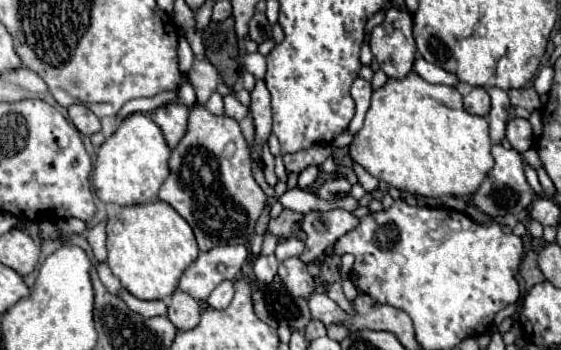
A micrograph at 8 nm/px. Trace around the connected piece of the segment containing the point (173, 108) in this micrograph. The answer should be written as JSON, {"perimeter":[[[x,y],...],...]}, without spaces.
{"perimeter":[[[171,101],[171,103],[167,103],[167,105],[161,105],[161,107],[155,111],[153,121],[161,127],[165,139],[167,139],[167,145],[169,145],[171,149],[173,149],[173,147],[181,141],[181,137],[185,135],[185,131],[187,131],[187,117],[189,117],[191,109],[197,107],[197,105],[199,105],[199,103],[187,107],[187,105],[181,105],[181,103],[177,103],[177,101]]]}

